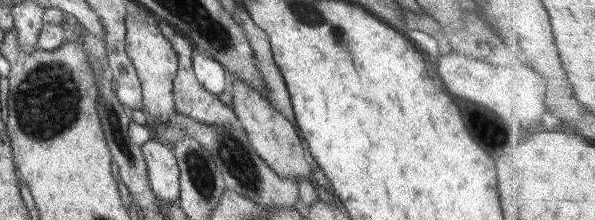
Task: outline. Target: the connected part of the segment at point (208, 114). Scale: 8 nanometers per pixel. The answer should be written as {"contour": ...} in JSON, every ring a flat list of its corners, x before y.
{"contour":[[156,18,157,27,163,34,163,37,169,42,169,45,175,51,177,58,177,70,175,79,173,79,172,94,174,102,174,112,180,113,185,117,191,117,191,120,196,120,201,124,225,124,235,122,235,116,230,106,222,104,217,96,211,95,206,92,204,88,199,84,192,71,191,54,194,49,187,38,183,37,175,28,171,27,168,22,163,19]]}

